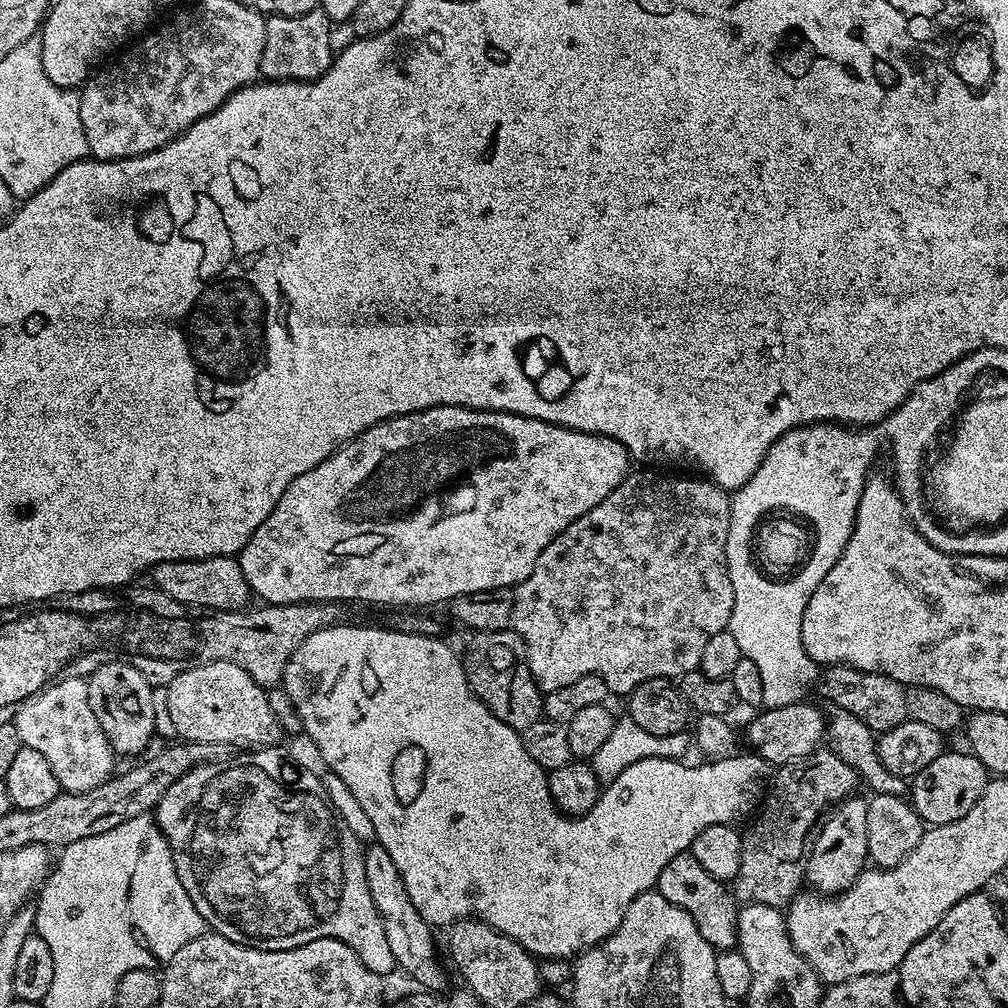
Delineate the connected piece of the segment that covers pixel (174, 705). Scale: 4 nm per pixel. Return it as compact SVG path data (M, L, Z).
M210 662L206 666L194 666L194 670L186 670L178 674L166 686L168 697L166 703L170 705L170 719L174 722L176 736L181 741L190 743L224 743L229 746L272 746L276 739L282 736L275 712L271 709L266 689L242 666L234 666L234 662Z

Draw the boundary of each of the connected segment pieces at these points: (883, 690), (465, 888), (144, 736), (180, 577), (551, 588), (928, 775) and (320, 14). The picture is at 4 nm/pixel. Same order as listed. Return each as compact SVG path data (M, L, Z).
M829 664L823 669L822 684L823 680L824 694L830 705L854 714L855 718L860 718L875 734L889 732L908 719L908 688L886 674L858 670L848 664Z
M345 622L337 623L331 628L323 628L314 634L310 634L306 638L306 642L302 642L302 646L298 646L298 650L294 650L294 654L290 658L290 662L284 671L284 679L282 687L286 694L290 696L291 702L297 708L298 714L301 716L303 731L306 736L316 743L316 748L320 751L320 756L325 760L327 771L338 774L338 778L342 778L342 782L346 782L346 786L350 786L350 794L354 794L354 798L358 798L358 802L366 810L366 818L370 818L370 823L374 825L374 834L376 835L375 843L393 859L397 867L398 874L401 875L402 882L405 884L406 894L408 899L413 903L414 910L424 919L428 925L451 926L457 920L466 920L469 918L479 918L483 924L488 924L494 930L498 930L502 934L506 934L516 944L521 944L524 949L537 958L549 960L567 961L569 958L575 958L580 955L586 948L595 948L596 945L603 942L606 938L610 938L610 934L614 934L614 930L618 930L618 926L622 926L622 918L626 918L626 910L630 910L630 902L634 902L634 898L638 898L640 892L651 892L656 887L656 879L658 874L662 874L666 862L670 862L670 858L674 858L678 854L689 851L691 849L694 838L698 834L702 834L702 830L706 830L706 826L718 826L719 824L735 825L736 820L740 820L743 816L751 817L757 811L758 805L761 803L762 794L767 793L770 787L770 781L774 775L773 765L767 764L762 757L755 754L747 754L748 756L740 756L741 754L733 754L724 757L723 760L712 760L704 762L708 764L696 764L691 768L690 765L684 764L680 760L667 760L666 758L642 758L638 762L634 762L634 766L626 766L626 770L622 770L622 774L618 774L618 778L607 781L606 787L601 791L598 802L591 810L581 816L566 816L559 808L555 808L552 812L548 812L548 800L552 796L550 794L550 786L546 783L545 772L532 772L532 764L524 764L524 756L528 751L523 744L522 747L516 748L516 739L521 735L517 729L506 726L506 722L502 722L492 713L492 711L480 701L474 694L474 690L470 686L470 682L466 678L466 670L464 669L463 659L451 648L448 644L443 644L442 641L436 640L435 635L420 636L416 632L398 632L391 626L385 628L359 628L356 624L344 624Z
M113 662L103 664L96 672L87 677L88 693L90 694L90 706L94 710L94 718L102 726L102 730L108 736L108 741L113 753L120 756L139 757L144 747L148 744L148 739L156 732L156 715L154 714L154 698L152 697L153 685L134 666L128 663Z
M211 556L201 560L164 560L151 569L151 583L162 594L195 608L239 612L249 607L250 589L236 556Z
M629 471L623 482L610 494L606 494L606 498L602 498L602 502L598 502L594 510L582 514L582 518L566 526L566 530L562 530L562 534L558 534L558 538L554 538L550 546L546 546L546 550L538 554L538 562L534 562L534 570L530 570L528 577L515 585L512 593L514 610L510 628L524 644L530 674L536 680L541 693L559 690L561 686L570 686L570 682L586 678L586 674L601 676L612 694L632 692L650 678L682 677L699 669L706 642L709 642L714 634L728 627L730 614L734 610L734 586L730 582L726 562L726 534L730 534L731 495L707 478L691 480L688 476L659 476L656 473L659 471L644 471L648 472Z
M945 750L941 756L934 758L934 762L930 762L930 766L922 766L922 770L918 770L918 774L911 777L910 803L925 825L958 822L968 813L970 806L978 802L989 779L988 769L984 768L980 759L971 752Z
M320 8L297 16L269 15L266 19L266 46L262 46L260 75L270 80L317 80L330 70L334 53L329 37L333 21Z

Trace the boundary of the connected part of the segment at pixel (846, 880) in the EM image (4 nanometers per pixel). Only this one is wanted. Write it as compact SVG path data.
M853 794L837 804L831 815L821 823L804 871L809 889L825 896L837 896L838 893L846 891L857 880L860 873L865 871L869 863L866 842L867 809L868 800L860 797L860 794Z

